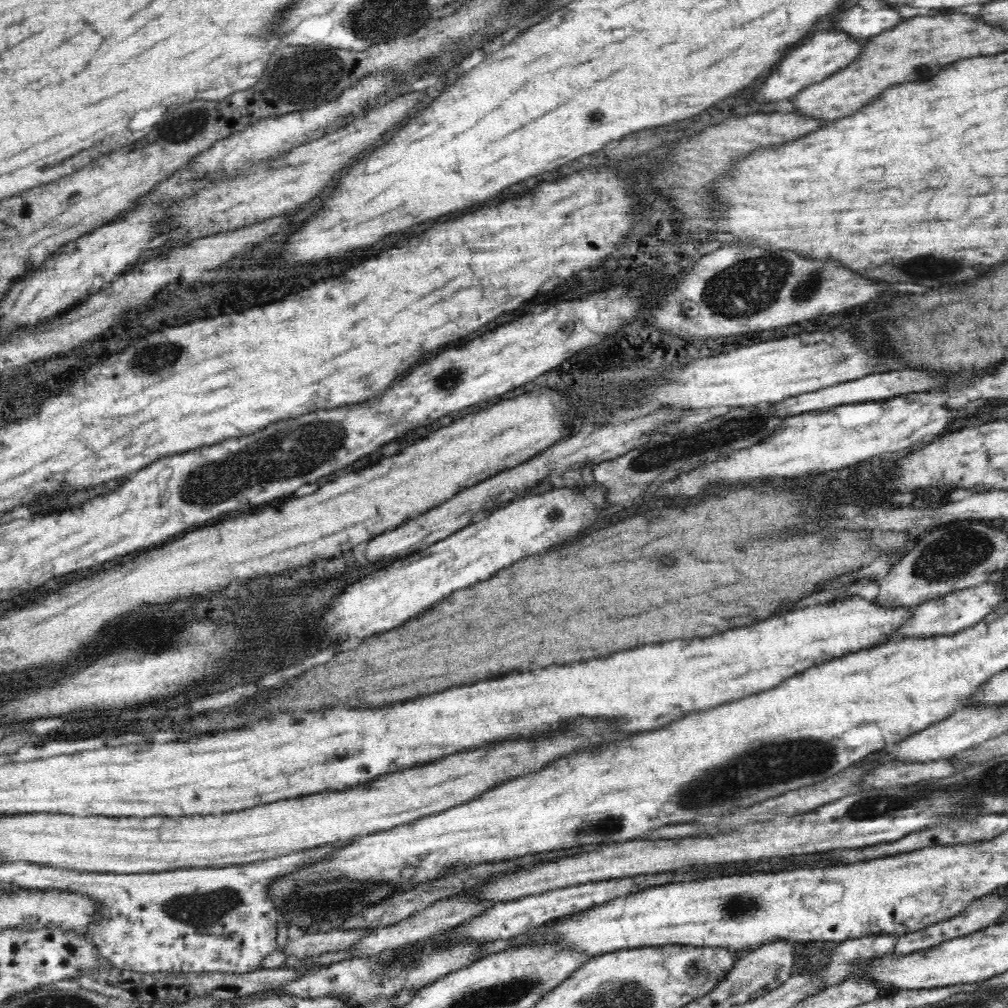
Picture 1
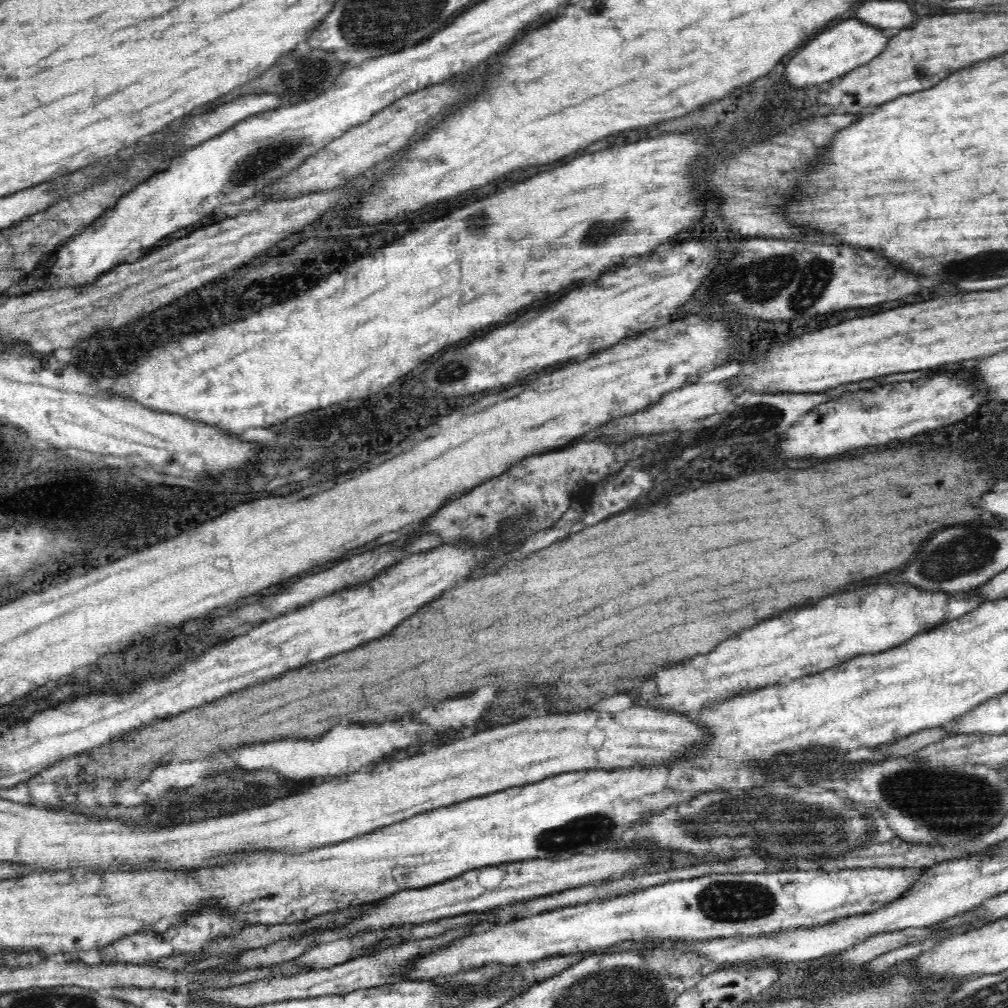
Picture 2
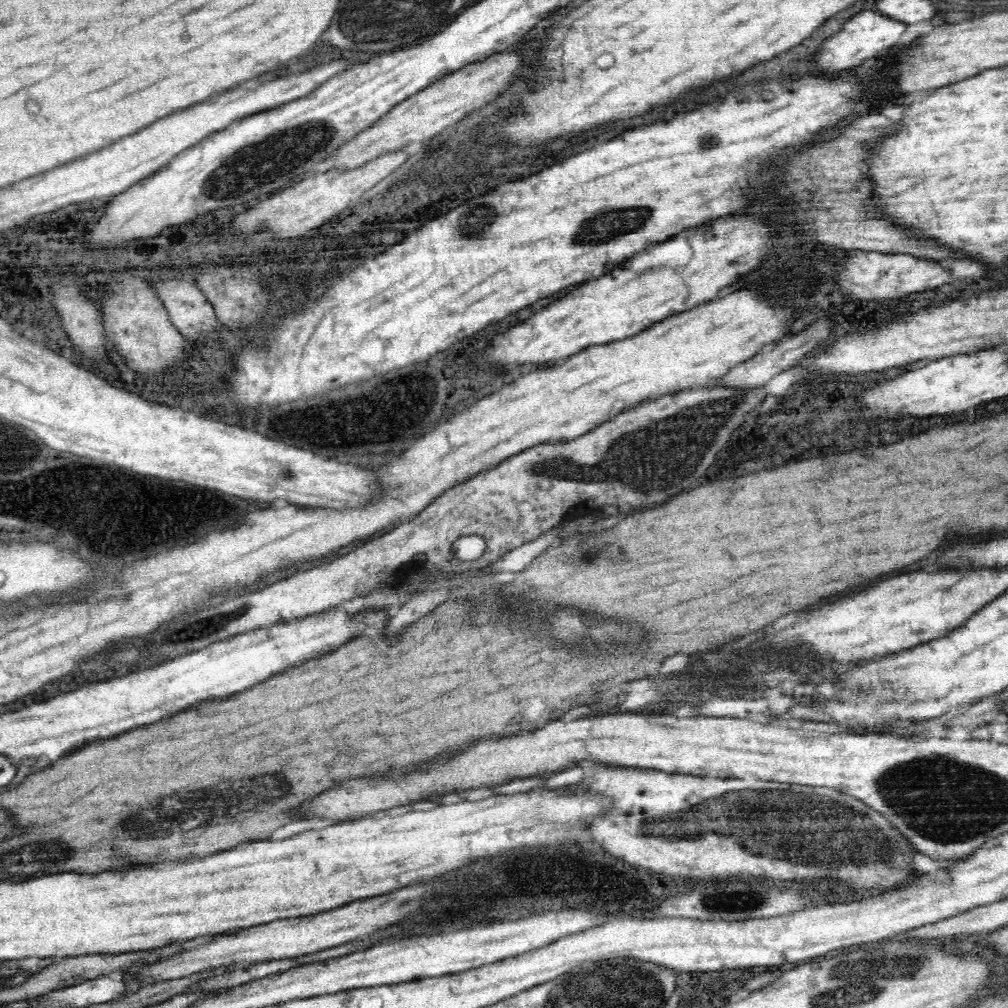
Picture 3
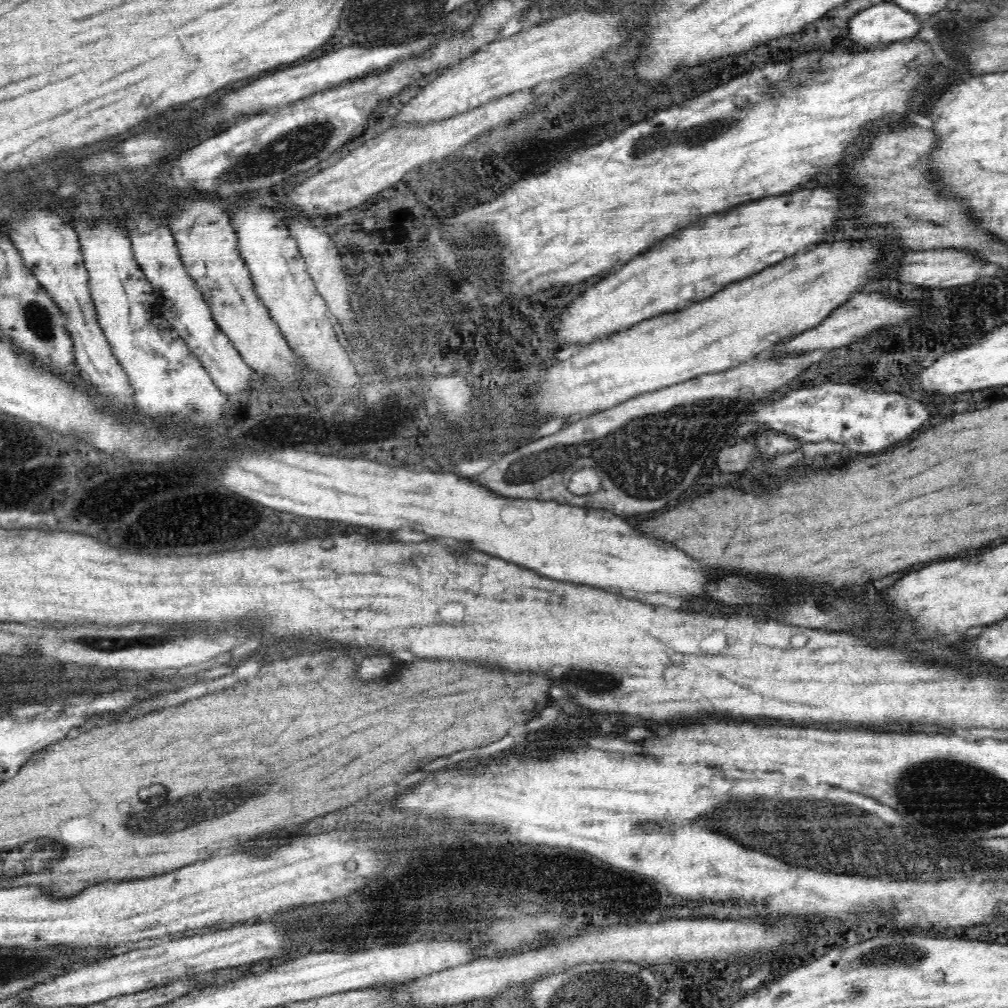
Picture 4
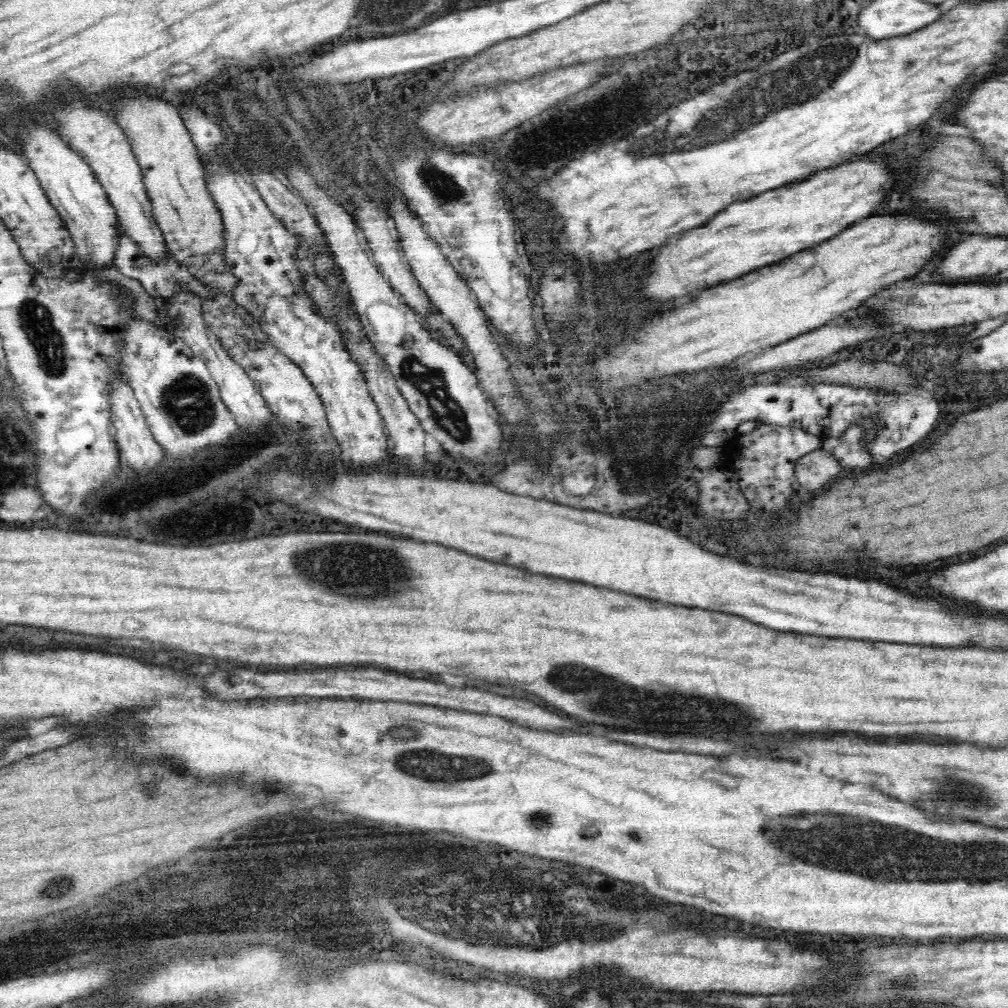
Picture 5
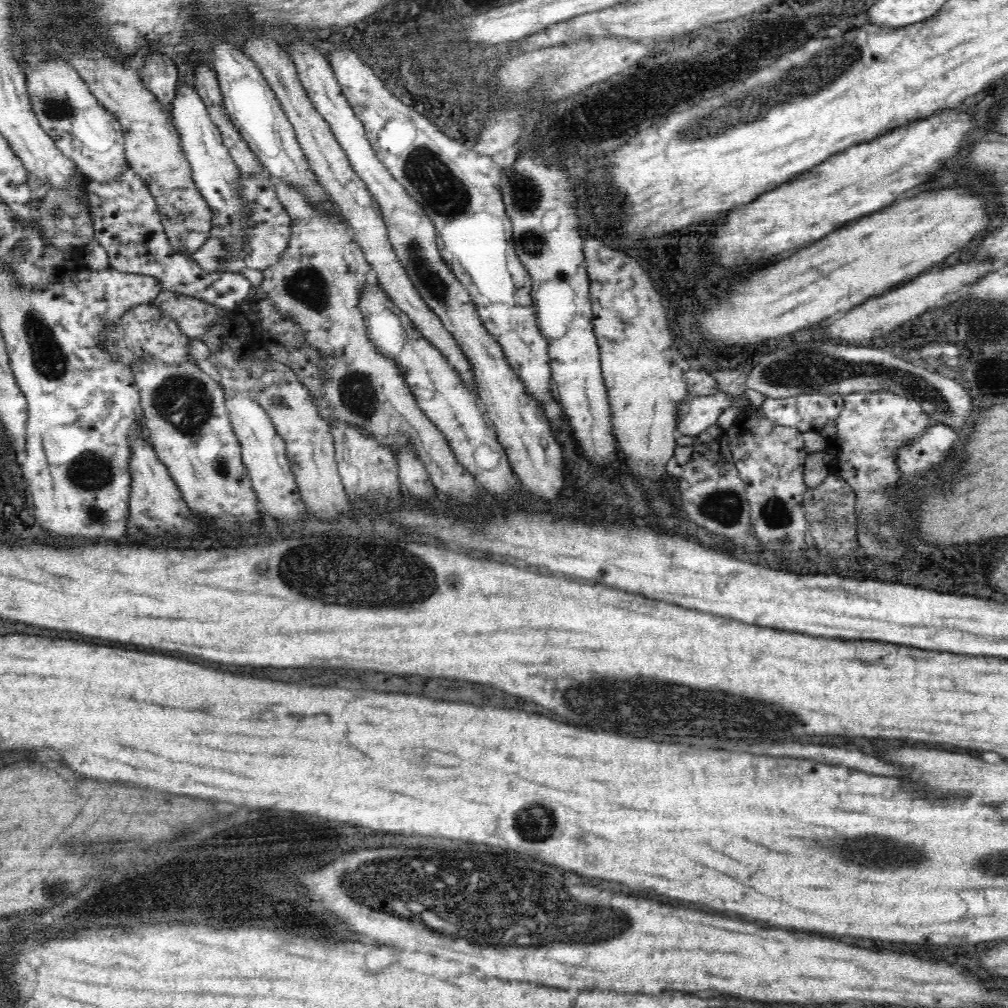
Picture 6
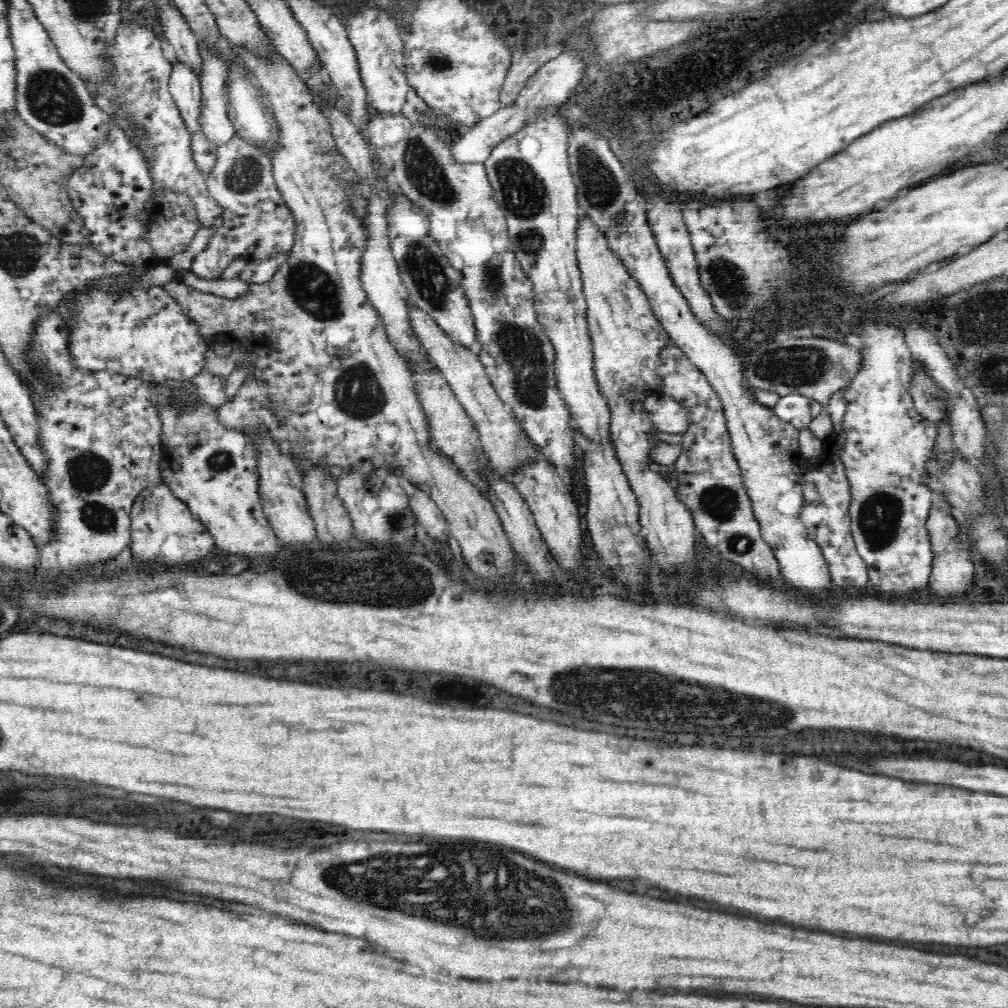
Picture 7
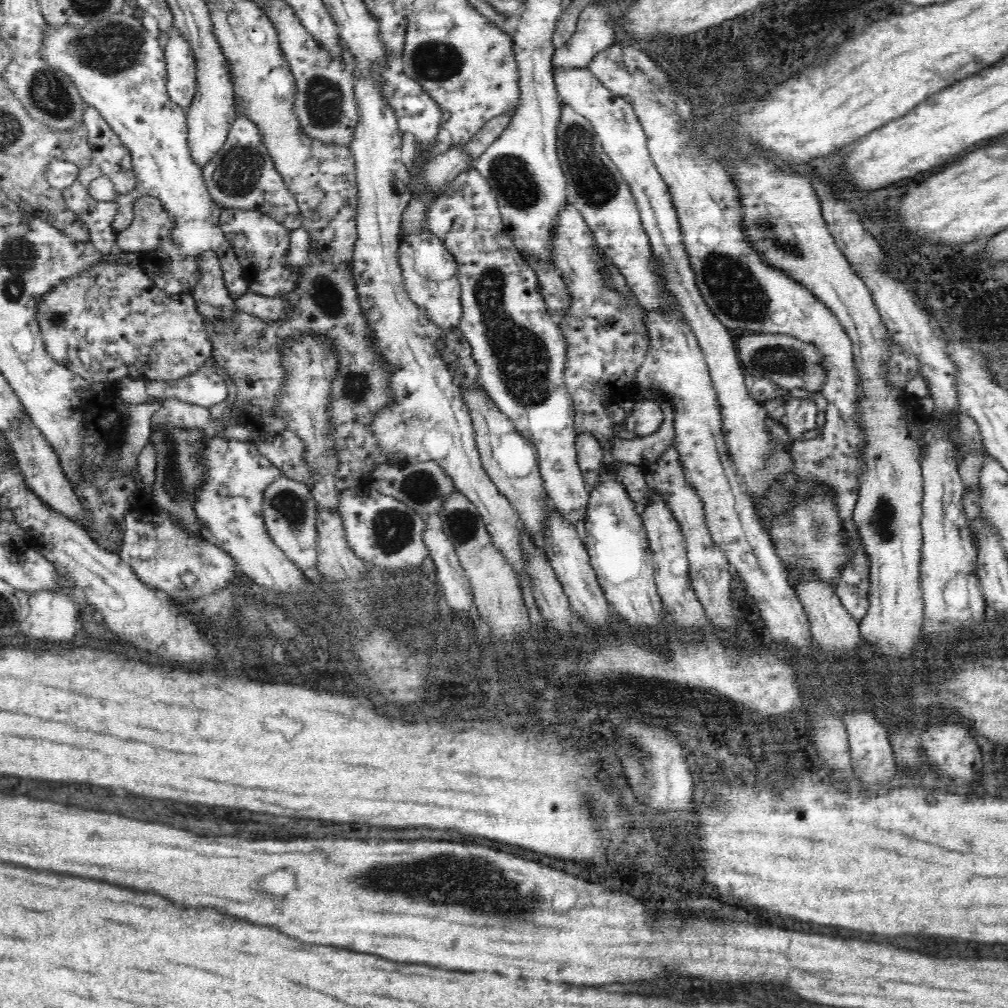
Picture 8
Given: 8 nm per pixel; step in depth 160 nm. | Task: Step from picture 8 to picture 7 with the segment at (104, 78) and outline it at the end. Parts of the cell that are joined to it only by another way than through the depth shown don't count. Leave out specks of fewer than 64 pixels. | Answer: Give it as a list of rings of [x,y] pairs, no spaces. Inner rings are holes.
[[[130,21],[118,27],[113,45],[103,52],[105,60],[113,64],[113,73],[103,81],[98,81],[90,86],[91,97],[94,99],[98,109],[112,118],[127,118],[129,124],[135,126],[144,126],[145,137],[141,140],[139,149],[143,156],[147,156],[146,161],[152,177],[153,187],[151,192],[155,195],[160,190],[169,190],[170,192],[181,192],[187,194],[194,203],[195,214],[197,214],[200,226],[204,228],[213,228],[216,232],[223,224],[223,208],[210,196],[207,184],[205,183],[202,171],[198,169],[196,161],[192,159],[192,149],[190,148],[190,131],[182,119],[182,115],[174,102],[173,96],[169,91],[169,80],[173,64],[170,63],[162,53],[160,39],[148,28]]]

